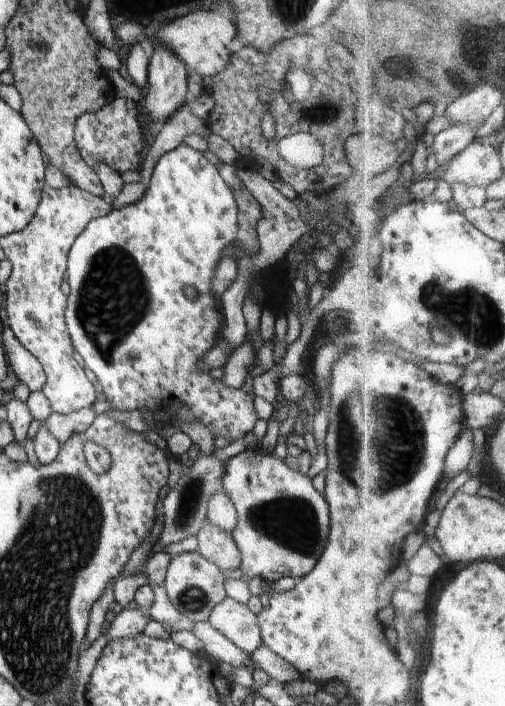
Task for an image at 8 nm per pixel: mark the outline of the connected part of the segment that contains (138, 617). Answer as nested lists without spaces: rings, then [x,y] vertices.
[[[121,609],[112,623],[107,624],[108,641],[116,640],[118,638],[126,638],[136,634],[142,634],[146,626],[154,618],[150,616],[149,609]]]

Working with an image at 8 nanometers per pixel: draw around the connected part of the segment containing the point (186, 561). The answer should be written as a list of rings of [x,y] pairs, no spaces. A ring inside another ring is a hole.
[[[197,552],[179,554],[170,560],[163,582],[164,590],[169,601],[180,614],[184,614],[193,623],[206,622],[214,606],[224,600],[224,581],[227,574],[215,564],[208,562],[204,556]]]

